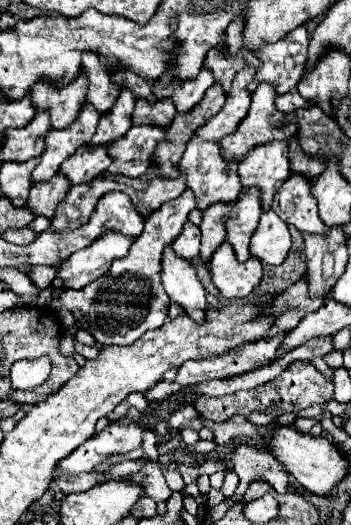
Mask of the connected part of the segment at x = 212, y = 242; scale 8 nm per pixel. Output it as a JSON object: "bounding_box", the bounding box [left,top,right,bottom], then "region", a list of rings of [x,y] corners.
{"bounding_box":[200,205,232,263],"region":[[[212,205],[208,213],[202,215],[200,223],[200,233],[202,233],[202,249],[200,257],[204,263],[210,261],[212,253],[226,241],[224,237],[224,221],[228,219],[232,205]]]}

